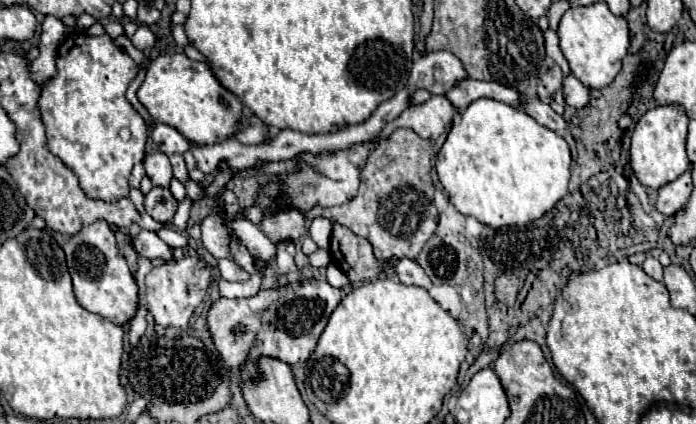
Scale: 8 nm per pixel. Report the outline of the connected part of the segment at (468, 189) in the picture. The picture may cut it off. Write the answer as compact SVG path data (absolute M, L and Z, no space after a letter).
M475 100L461 114L459 124L457 120L453 122L449 136L437 154L435 168L449 200L461 214L473 216L491 228L527 226L529 222L539 220L567 194L571 152L561 136L537 124L537 120L521 108L497 100Z

